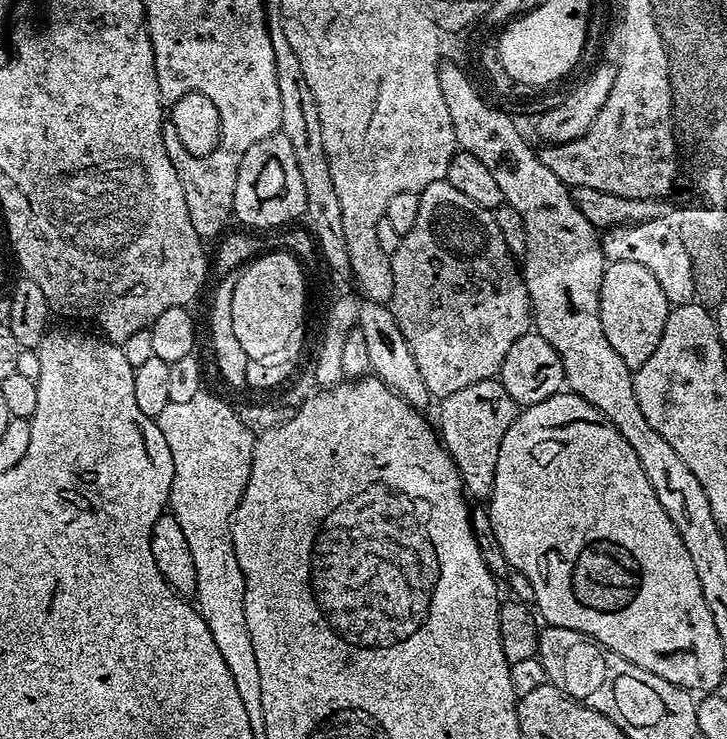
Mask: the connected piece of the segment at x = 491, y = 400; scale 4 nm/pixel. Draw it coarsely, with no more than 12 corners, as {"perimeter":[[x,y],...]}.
{"perimeter":[[496,378],[439,404],[465,493],[487,501],[518,406]]}

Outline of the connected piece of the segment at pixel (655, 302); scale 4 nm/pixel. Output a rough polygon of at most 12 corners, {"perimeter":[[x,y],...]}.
{"perimeter":[[611,262],[602,330],[628,368],[654,354],[670,305],[638,262]]}

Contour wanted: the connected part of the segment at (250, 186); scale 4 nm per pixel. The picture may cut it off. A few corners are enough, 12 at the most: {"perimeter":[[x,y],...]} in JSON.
{"perimeter":[[279,131],[242,154],[233,217],[276,230],[304,216],[306,189]]}

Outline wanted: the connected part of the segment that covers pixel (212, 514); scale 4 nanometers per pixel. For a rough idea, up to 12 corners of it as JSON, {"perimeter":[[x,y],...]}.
{"perimeter":[[201,390],[155,417],[174,458],[195,603],[252,716],[246,630],[232,515],[256,436]]}

